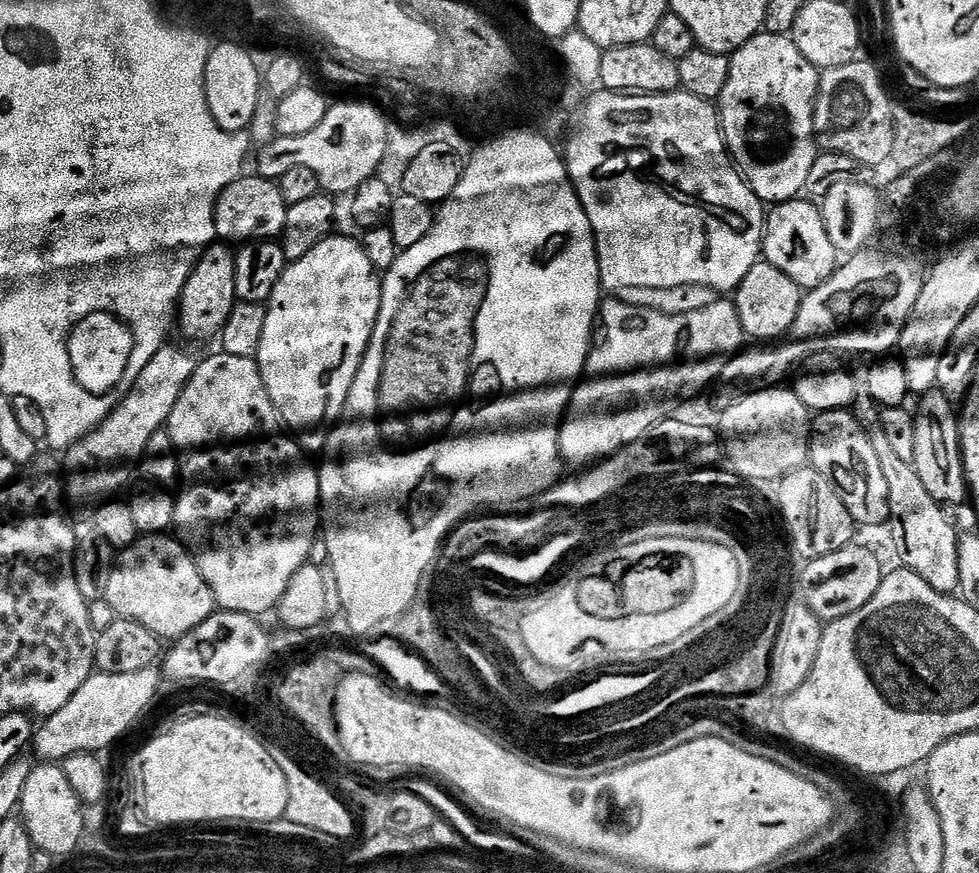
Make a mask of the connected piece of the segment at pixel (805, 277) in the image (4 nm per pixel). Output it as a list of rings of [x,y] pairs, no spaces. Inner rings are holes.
[[[807,198],[787,200],[767,213],[762,256],[767,263],[778,266],[782,274],[790,274],[802,290],[826,282],[838,267],[838,253],[830,234],[826,234],[823,211]]]

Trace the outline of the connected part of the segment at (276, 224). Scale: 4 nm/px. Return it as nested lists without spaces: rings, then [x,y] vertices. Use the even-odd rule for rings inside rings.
[[[259,174],[241,175],[216,200],[216,234],[224,242],[276,240],[283,237],[288,204],[282,198],[277,181]]]

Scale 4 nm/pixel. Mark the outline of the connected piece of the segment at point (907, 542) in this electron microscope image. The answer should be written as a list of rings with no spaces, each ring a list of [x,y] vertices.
[[[866,390],[859,391],[852,407],[857,422],[863,426],[870,438],[874,454],[881,463],[885,475],[888,494],[889,524],[901,553],[905,568],[918,574],[930,584],[932,589],[944,595],[951,595],[959,589],[958,552],[959,533],[950,524],[945,509],[937,503],[926,486],[923,485],[916,469],[895,455],[880,426],[879,405]]]

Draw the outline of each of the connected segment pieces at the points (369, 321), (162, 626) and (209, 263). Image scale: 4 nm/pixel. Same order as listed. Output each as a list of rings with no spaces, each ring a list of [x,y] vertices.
[[[339,234],[327,236],[310,250],[310,254],[306,254],[306,258],[291,261],[284,269],[278,286],[274,286],[274,294],[268,299],[262,346],[254,359],[260,366],[270,402],[287,427],[289,424],[300,432],[308,432],[323,424],[335,425],[345,415],[348,395],[368,352],[368,343],[372,340],[380,313],[381,287],[381,277],[370,258],[366,258],[363,243]]]
[[[168,534],[146,536],[137,539],[129,548],[123,549],[116,561],[116,568],[110,574],[106,601],[119,619],[138,622],[146,626],[146,630],[150,630],[155,636],[168,642],[175,642],[206,622],[217,611],[217,607],[214,594],[202,578],[193,553],[189,552],[179,539],[171,540],[170,537],[171,535]]]
[[[213,242],[200,253],[190,278],[180,295],[178,305],[178,328],[192,340],[208,340],[219,337],[224,329],[226,318],[230,318],[230,310],[237,304],[234,290],[235,251],[227,243]]]

